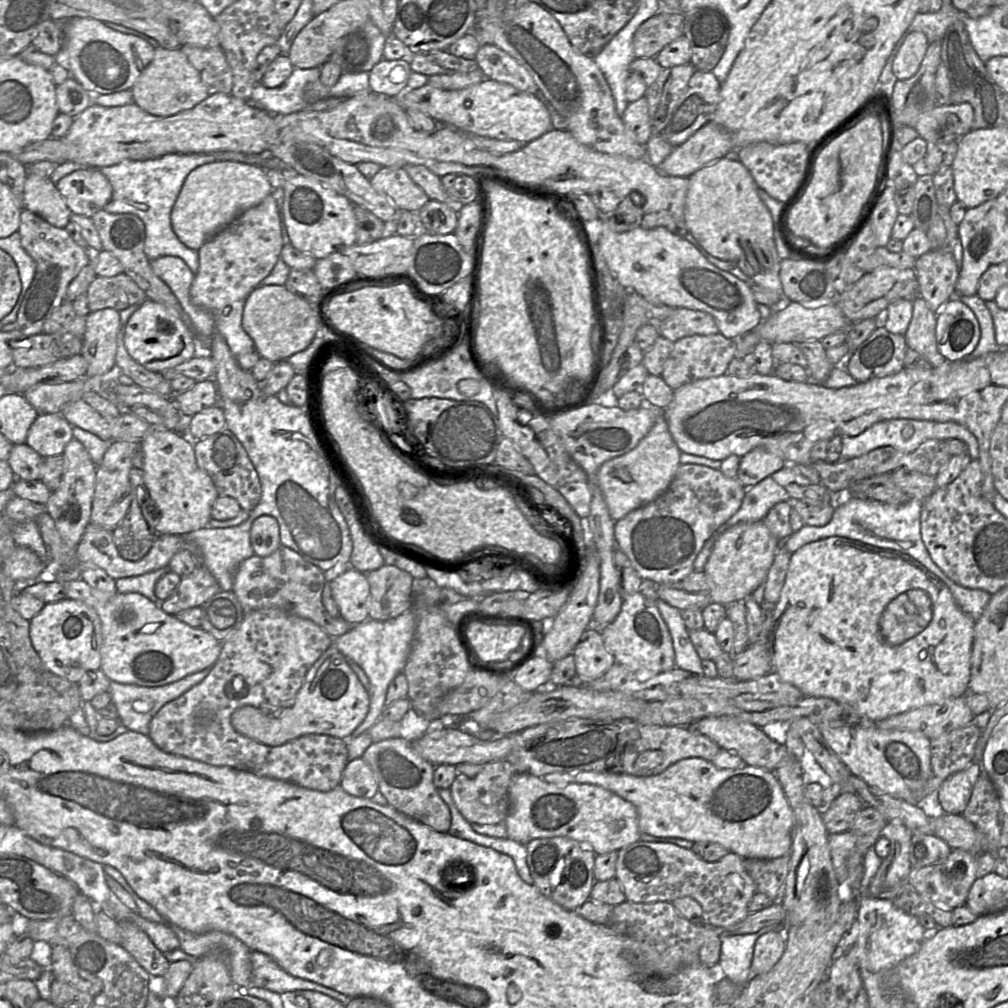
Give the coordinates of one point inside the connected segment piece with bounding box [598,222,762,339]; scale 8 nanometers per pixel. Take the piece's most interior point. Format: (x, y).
(665, 269)

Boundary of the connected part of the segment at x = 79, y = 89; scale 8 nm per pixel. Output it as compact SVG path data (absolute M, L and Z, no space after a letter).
M73 77L56 86L57 103L60 113L77 117L93 103L93 96Z

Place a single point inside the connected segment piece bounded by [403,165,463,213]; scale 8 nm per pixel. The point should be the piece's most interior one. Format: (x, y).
(430, 183)

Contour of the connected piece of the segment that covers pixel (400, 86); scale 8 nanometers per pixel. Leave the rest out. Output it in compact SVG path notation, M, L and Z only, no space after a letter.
M383 58L369 72L369 89L379 95L399 97L407 90L411 73L407 58L400 60Z

